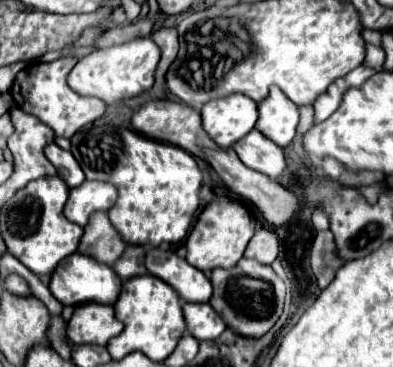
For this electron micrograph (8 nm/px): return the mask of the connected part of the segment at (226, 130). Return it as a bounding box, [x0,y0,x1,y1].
[202,95,256,147]

